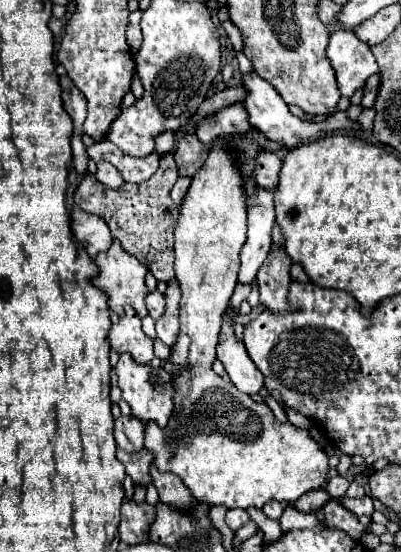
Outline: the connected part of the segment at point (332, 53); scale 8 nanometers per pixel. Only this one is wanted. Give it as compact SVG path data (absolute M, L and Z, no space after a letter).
M332 31L326 55L336 71L340 93L348 99L364 87L368 77L380 71L370 47L354 31Z

